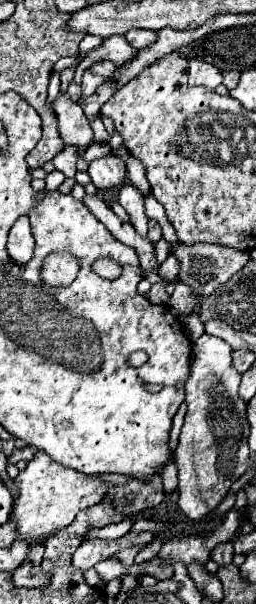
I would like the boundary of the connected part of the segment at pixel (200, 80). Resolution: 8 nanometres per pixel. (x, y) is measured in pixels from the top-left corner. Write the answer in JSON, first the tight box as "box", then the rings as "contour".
{"box":[189,57,223,89],"contour":[[[199,57],[189,59],[189,85],[203,85],[215,89],[221,83],[223,83],[223,75],[217,67],[213,67],[211,63]]]}

